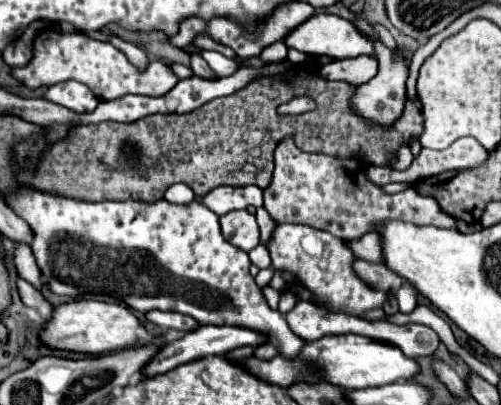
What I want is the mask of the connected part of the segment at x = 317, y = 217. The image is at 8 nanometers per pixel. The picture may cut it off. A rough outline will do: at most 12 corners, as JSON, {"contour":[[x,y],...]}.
{"contour":[[276,147],[264,209],[344,241],[388,221],[458,229],[412,189],[356,159]]}

